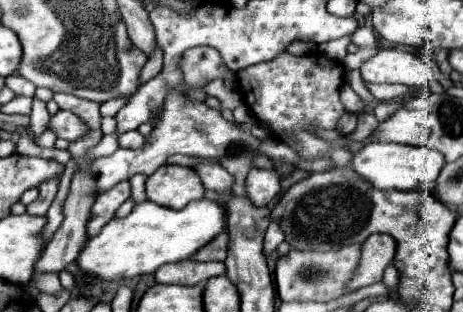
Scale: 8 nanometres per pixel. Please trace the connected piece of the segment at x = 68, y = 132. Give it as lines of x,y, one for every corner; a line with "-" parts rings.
59,110
49,118
49,130
57,134
57,138
65,138
69,142
81,138
87,132
87,126
73,114
73,112
63,112

